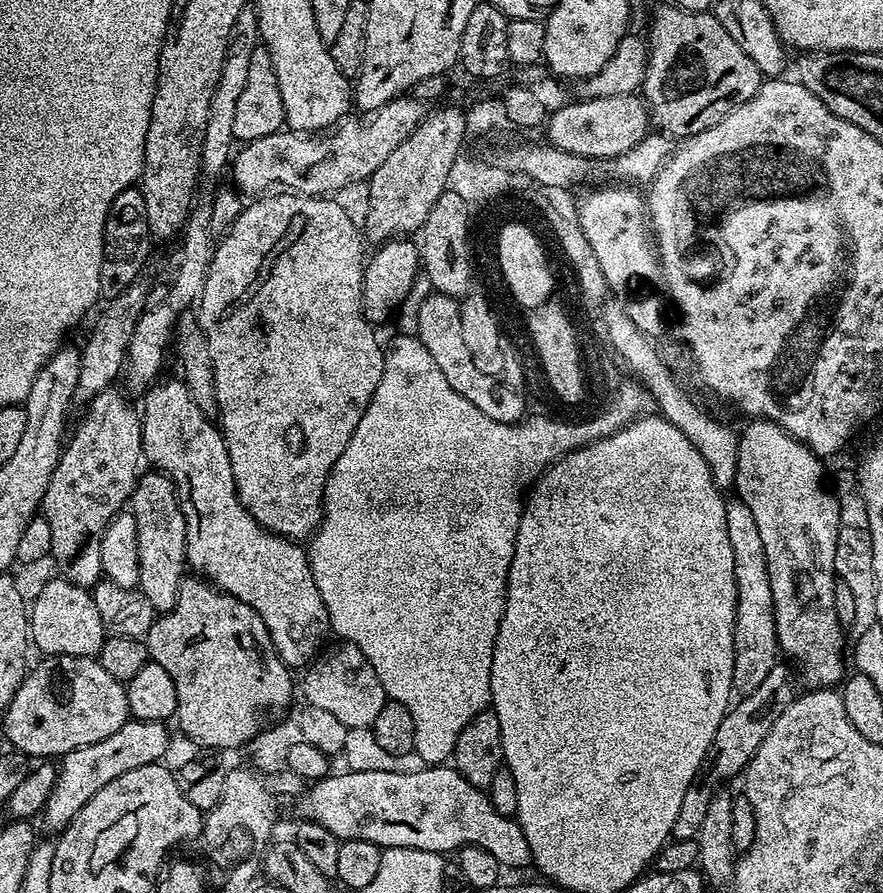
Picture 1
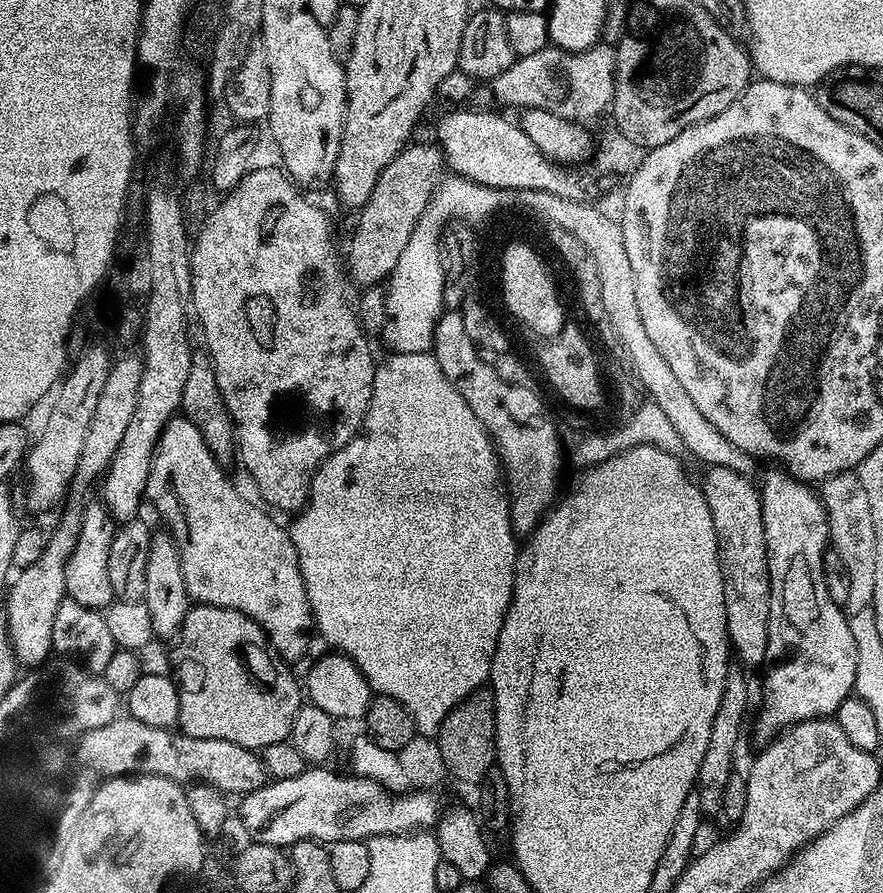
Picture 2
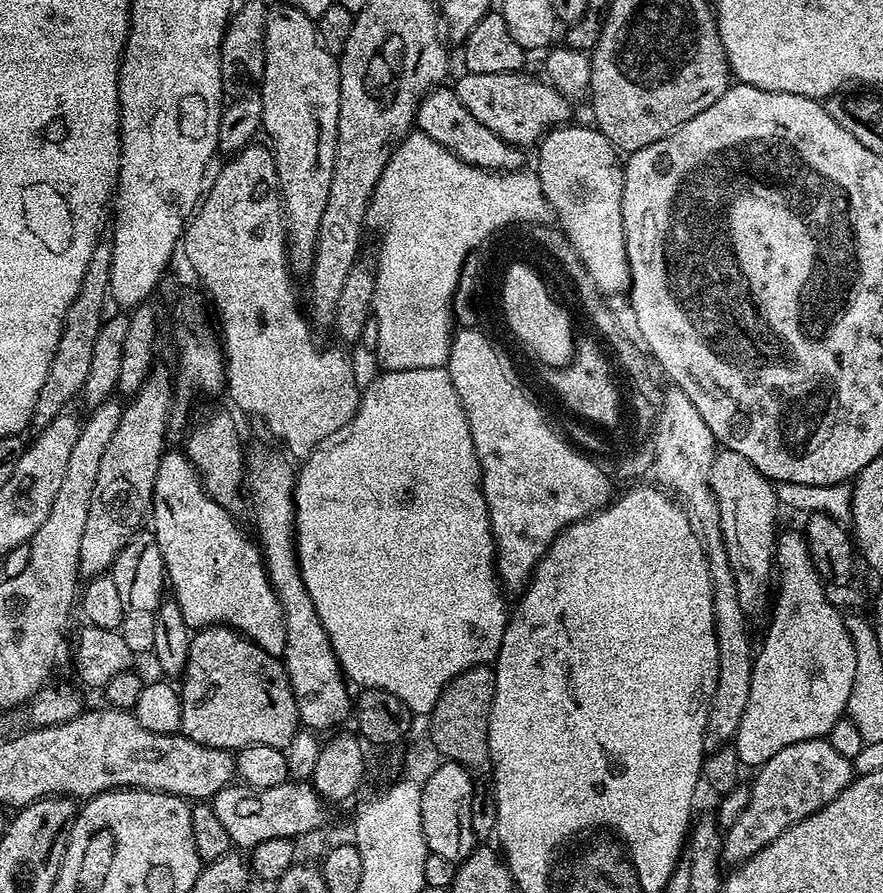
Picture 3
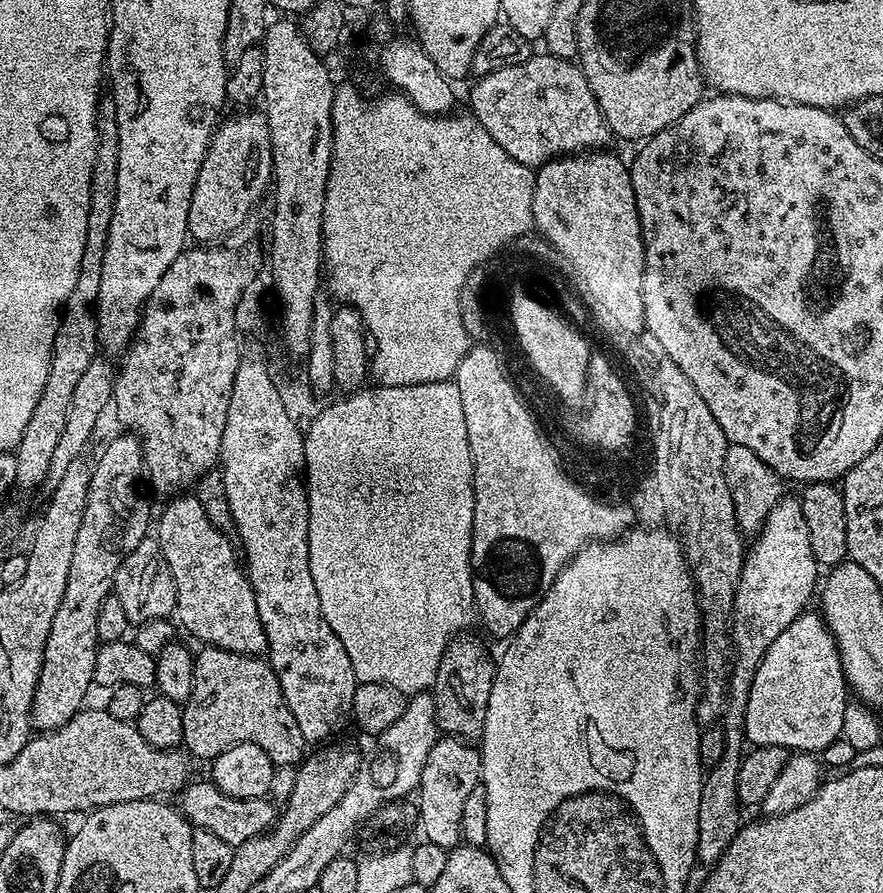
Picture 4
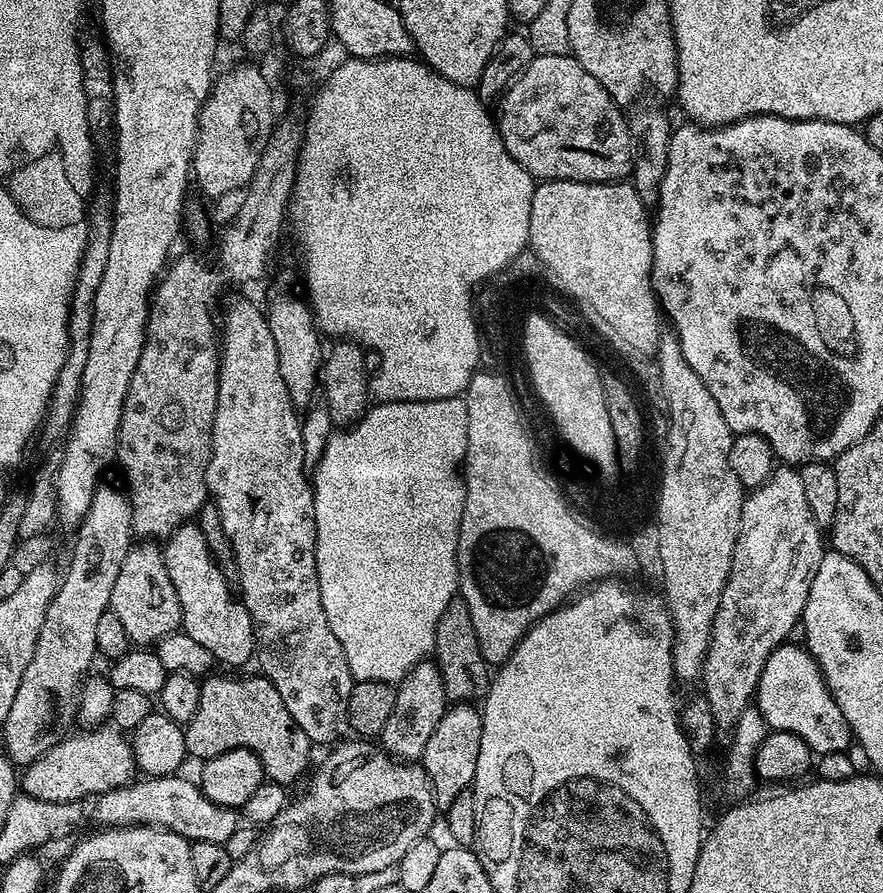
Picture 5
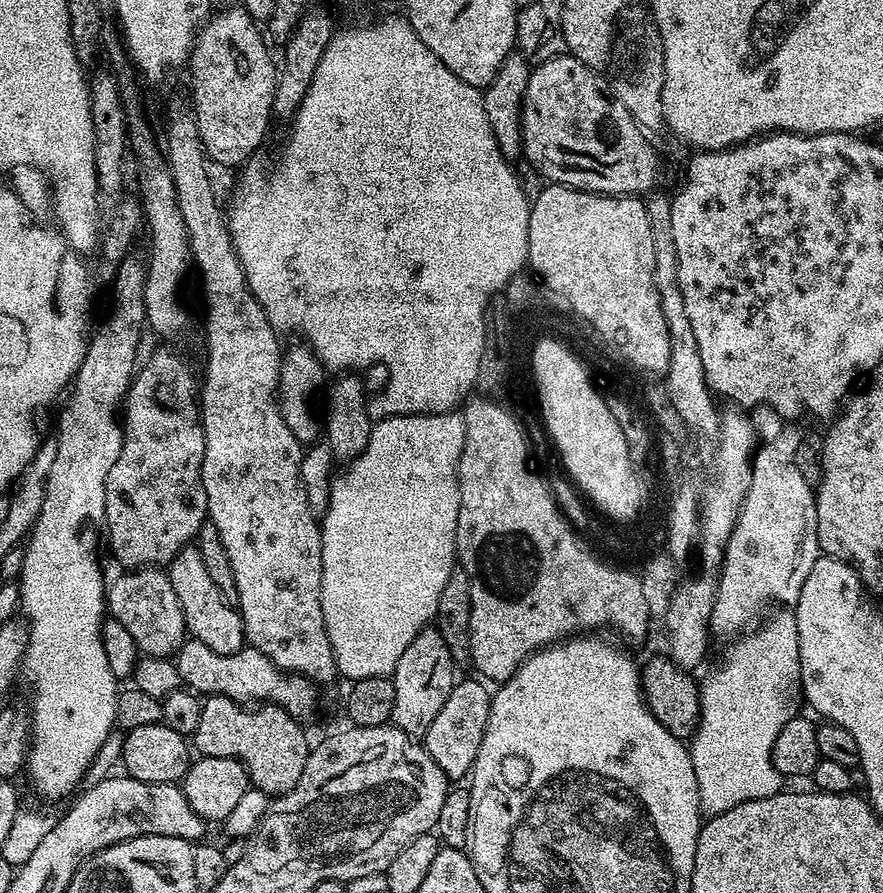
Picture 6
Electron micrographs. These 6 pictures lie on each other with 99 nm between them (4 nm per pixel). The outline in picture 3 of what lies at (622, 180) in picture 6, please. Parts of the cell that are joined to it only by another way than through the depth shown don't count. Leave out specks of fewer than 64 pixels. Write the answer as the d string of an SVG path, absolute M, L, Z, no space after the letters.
M528 70L507 72L506 74L474 74L465 71L454 83L458 102L486 126L494 130L498 138L508 144L515 144L521 150L539 145L547 132L557 126L563 126L573 119L573 101L562 95L558 89L539 75L531 76Z

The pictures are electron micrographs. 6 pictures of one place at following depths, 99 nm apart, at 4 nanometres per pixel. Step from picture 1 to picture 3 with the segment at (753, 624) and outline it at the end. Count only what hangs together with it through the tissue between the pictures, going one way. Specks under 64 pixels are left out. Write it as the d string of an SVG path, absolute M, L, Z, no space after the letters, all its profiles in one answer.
M720 448L717 451L714 466L710 466L708 485L718 502L720 529L726 558L730 562L730 570L734 574L738 590L738 602L745 613L752 614L759 610L760 599L763 598L768 584L768 575L773 575L774 572L778 535L776 485L753 464L746 462L742 454L734 454L734 450L729 448Z

